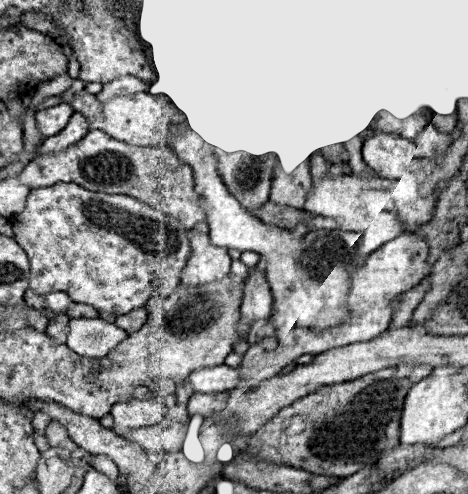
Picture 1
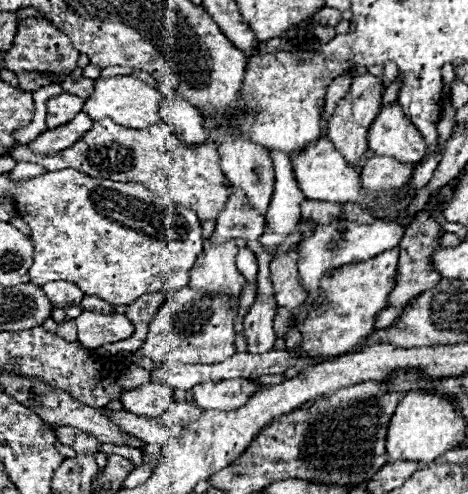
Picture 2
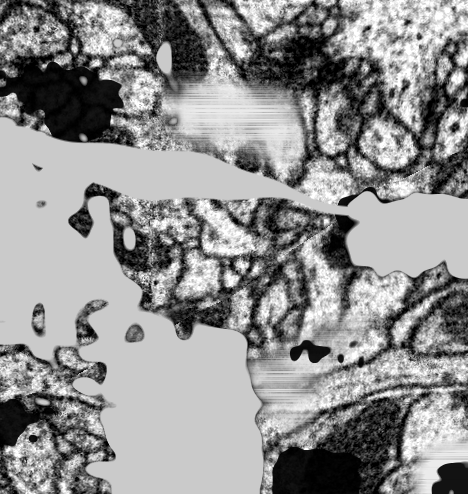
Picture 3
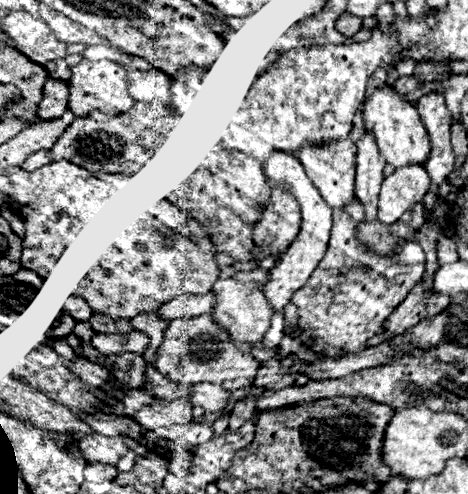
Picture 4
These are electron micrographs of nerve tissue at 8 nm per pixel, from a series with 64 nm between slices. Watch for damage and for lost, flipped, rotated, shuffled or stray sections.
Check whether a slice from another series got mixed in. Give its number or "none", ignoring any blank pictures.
none

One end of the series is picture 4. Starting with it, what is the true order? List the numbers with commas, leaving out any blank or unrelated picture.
4, 2, 3, 1

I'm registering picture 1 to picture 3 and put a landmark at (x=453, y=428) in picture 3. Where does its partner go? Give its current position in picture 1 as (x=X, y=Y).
(x=451, y=412)

